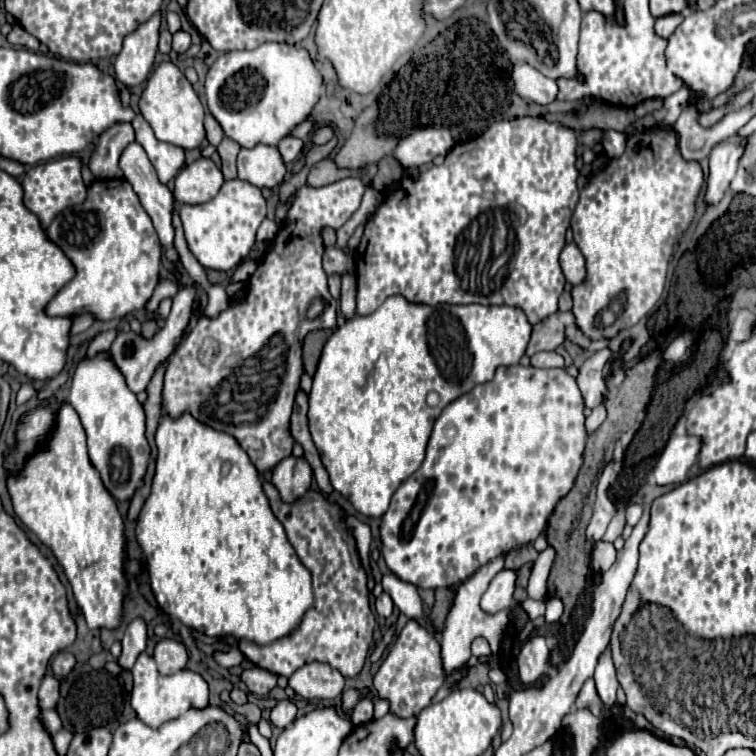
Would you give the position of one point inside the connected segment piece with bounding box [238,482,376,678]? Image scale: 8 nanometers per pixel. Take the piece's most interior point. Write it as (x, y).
(337, 630)

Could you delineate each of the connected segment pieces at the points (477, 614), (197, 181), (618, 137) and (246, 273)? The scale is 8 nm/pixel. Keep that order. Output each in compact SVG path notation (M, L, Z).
M500 554L498 558L490 560L486 566L482 566L474 576L470 576L466 582L462 582L454 594L454 600L452 600L452 608L446 616L446 624L444 624L444 630L442 630L442 638L440 638L440 646L442 646L442 664L444 664L444 670L446 674L450 674L454 668L460 668L468 658L470 658L470 642L478 636L486 638L490 642L490 648L492 652L496 654L498 648L500 648L500 640L503 640L507 626L509 624L509 610L502 610L494 614L486 614L482 608L480 608L480 596L484 594L484 590L488 588L490 580L504 568L504 560L506 560L506 554Z
M198 158L186 164L174 178L174 198L184 204L202 204L212 200L224 184L220 168L210 158Z
M606 130L602 138L602 146L610 158L620 158L622 150L626 150L626 134L616 132L616 130Z
M244 260L236 270L234 270L234 274L230 276L230 284L234 284L234 282L246 282L246 280L250 280L250 276L254 274L254 270L256 270L256 260Z

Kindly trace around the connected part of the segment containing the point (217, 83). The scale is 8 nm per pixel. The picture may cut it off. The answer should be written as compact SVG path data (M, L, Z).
M266 42L254 50L226 52L218 56L206 76L206 102L210 114L218 120L224 134L238 142L242 148L254 148L256 144L278 146L282 138L290 136L290 132L312 114L312 108L320 100L322 86L322 74L316 70L310 54L304 48Z

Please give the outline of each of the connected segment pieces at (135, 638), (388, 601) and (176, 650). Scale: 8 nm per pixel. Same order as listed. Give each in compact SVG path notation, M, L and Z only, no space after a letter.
M138 618L126 628L126 634L122 638L122 654L118 658L118 666L122 670L130 670L136 658L140 656L140 652L144 652L144 648L146 648L146 624L144 620Z
M382 592L382 594L376 598L374 606L376 606L376 612L378 612L380 616L384 616L384 618L390 616L392 610L394 610L394 602L392 602L392 598L390 598L386 592Z
M164 638L154 648L154 660L156 660L158 670L162 674L174 674L174 672L178 672L178 670L182 670L186 666L188 652L186 652L182 642Z

